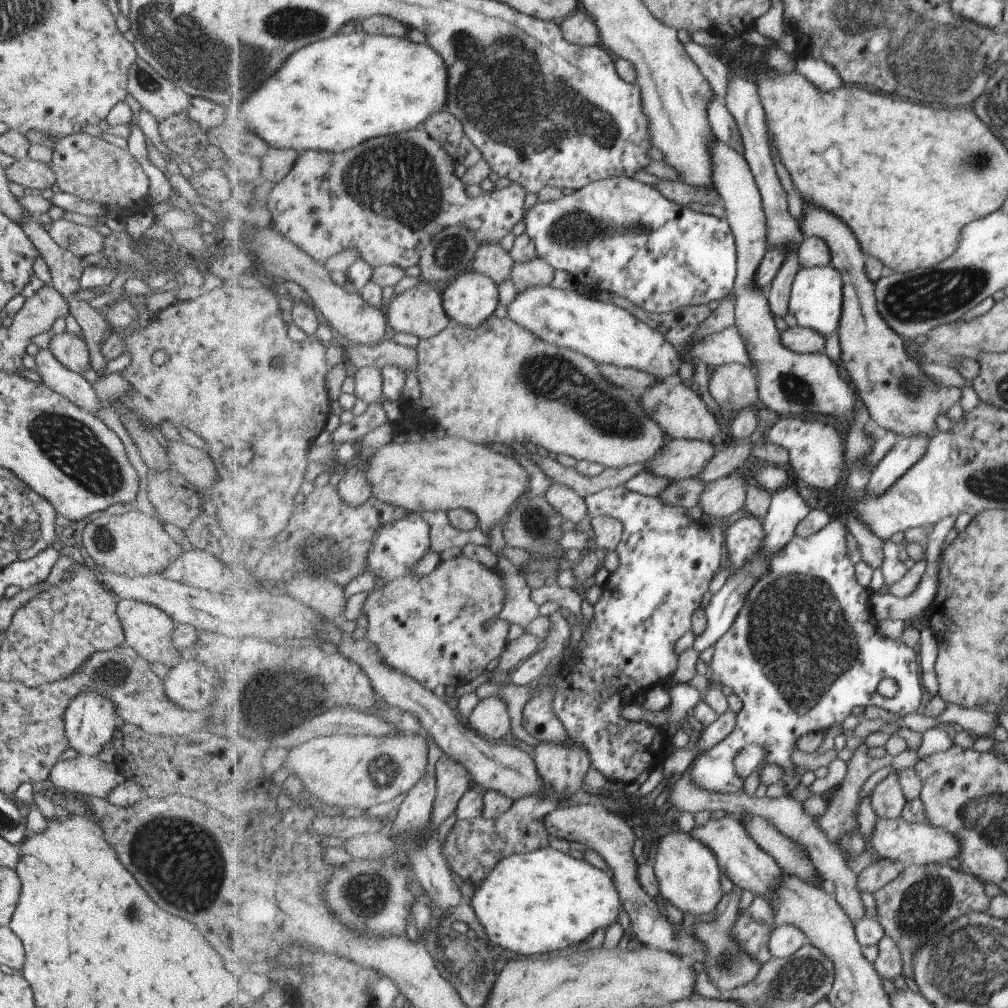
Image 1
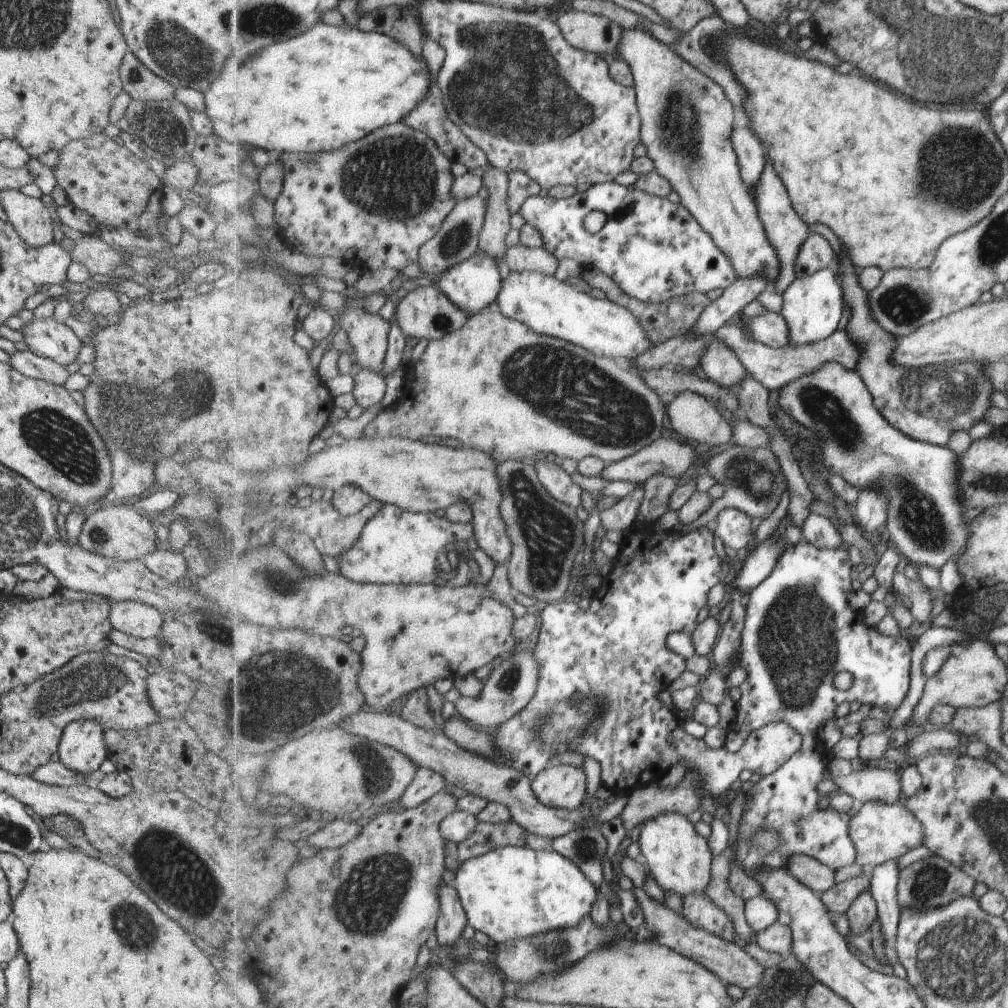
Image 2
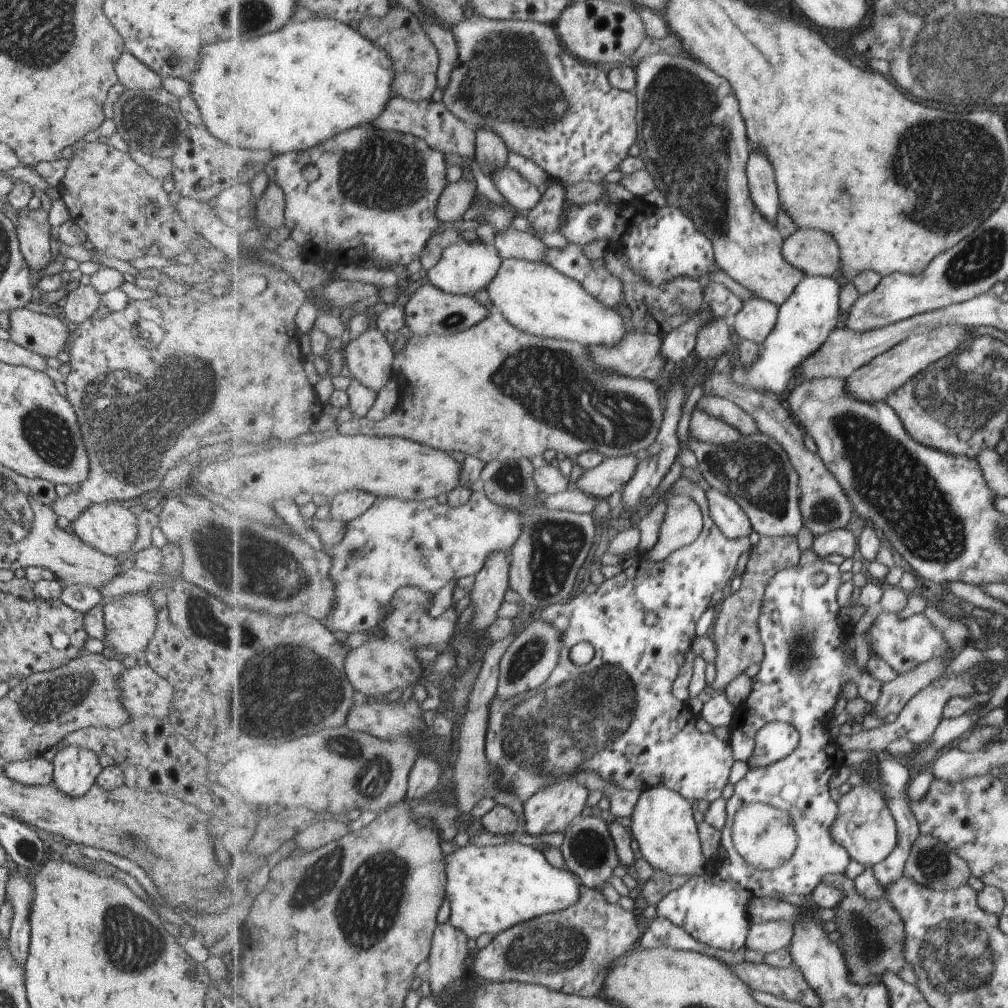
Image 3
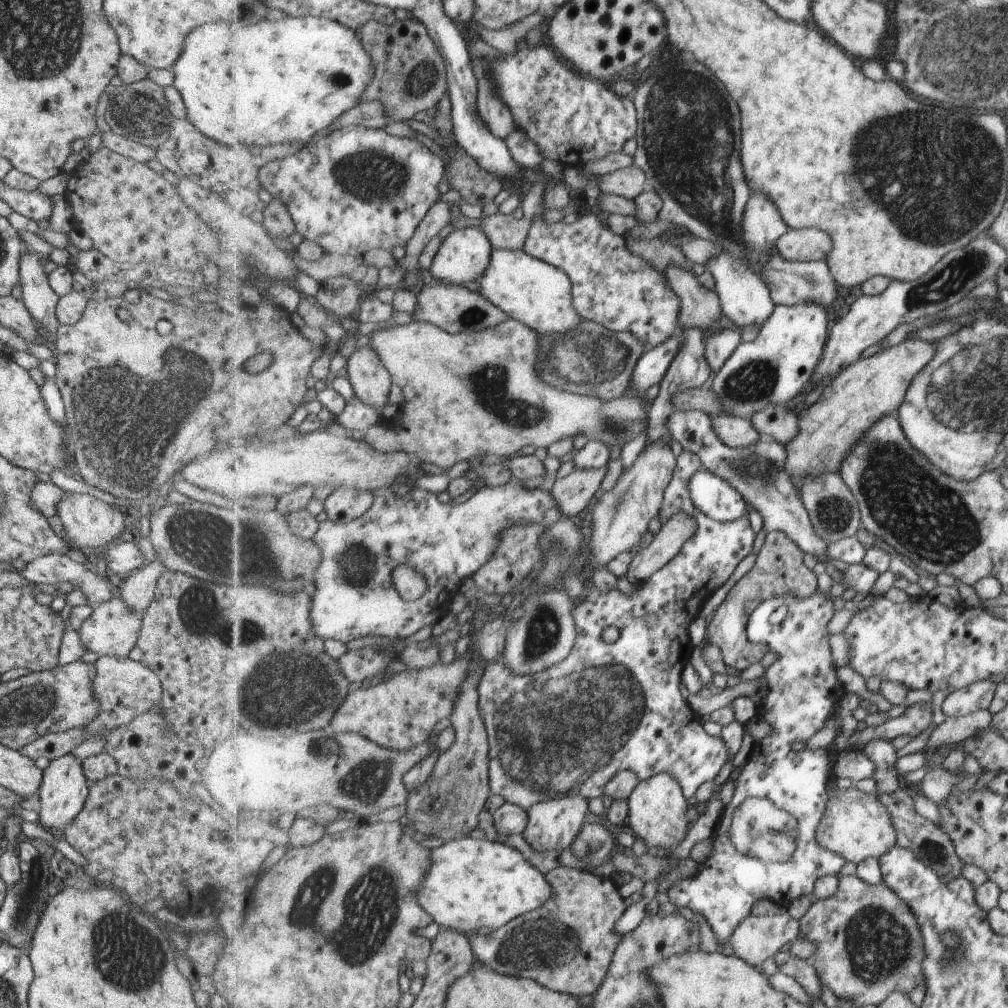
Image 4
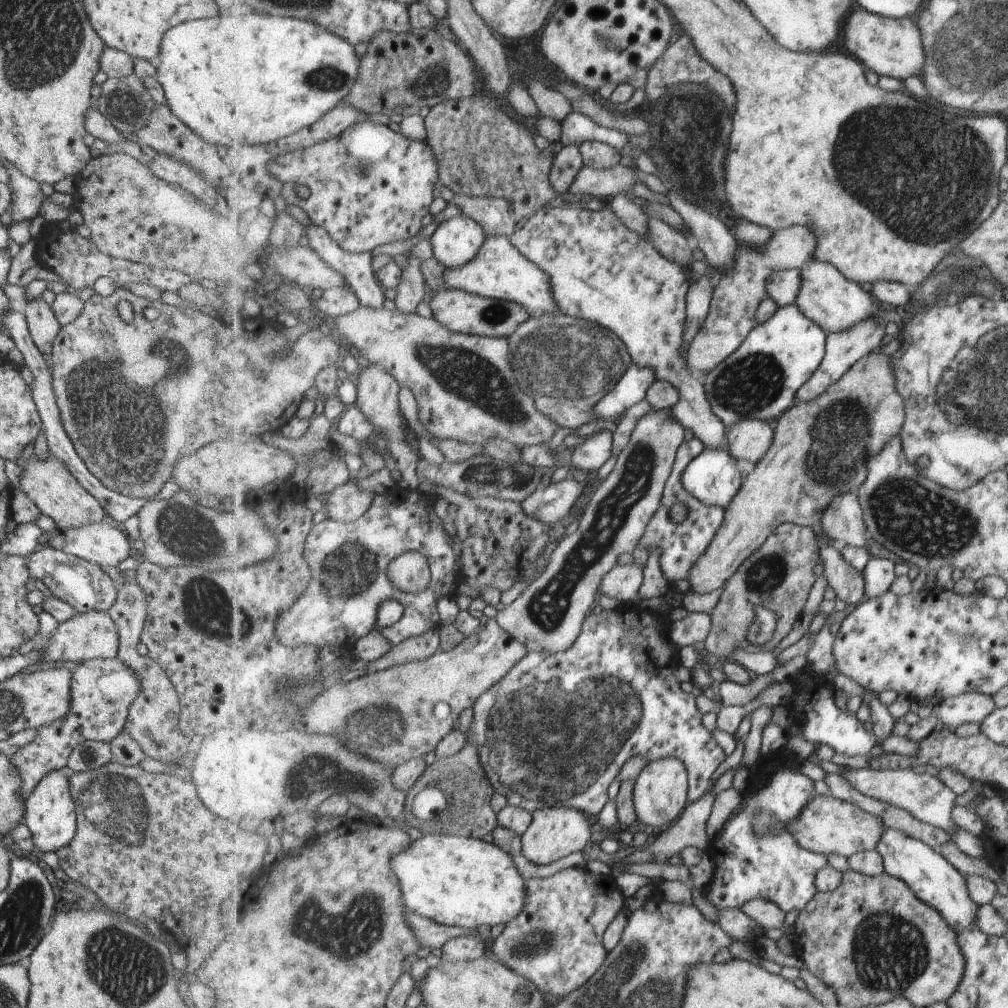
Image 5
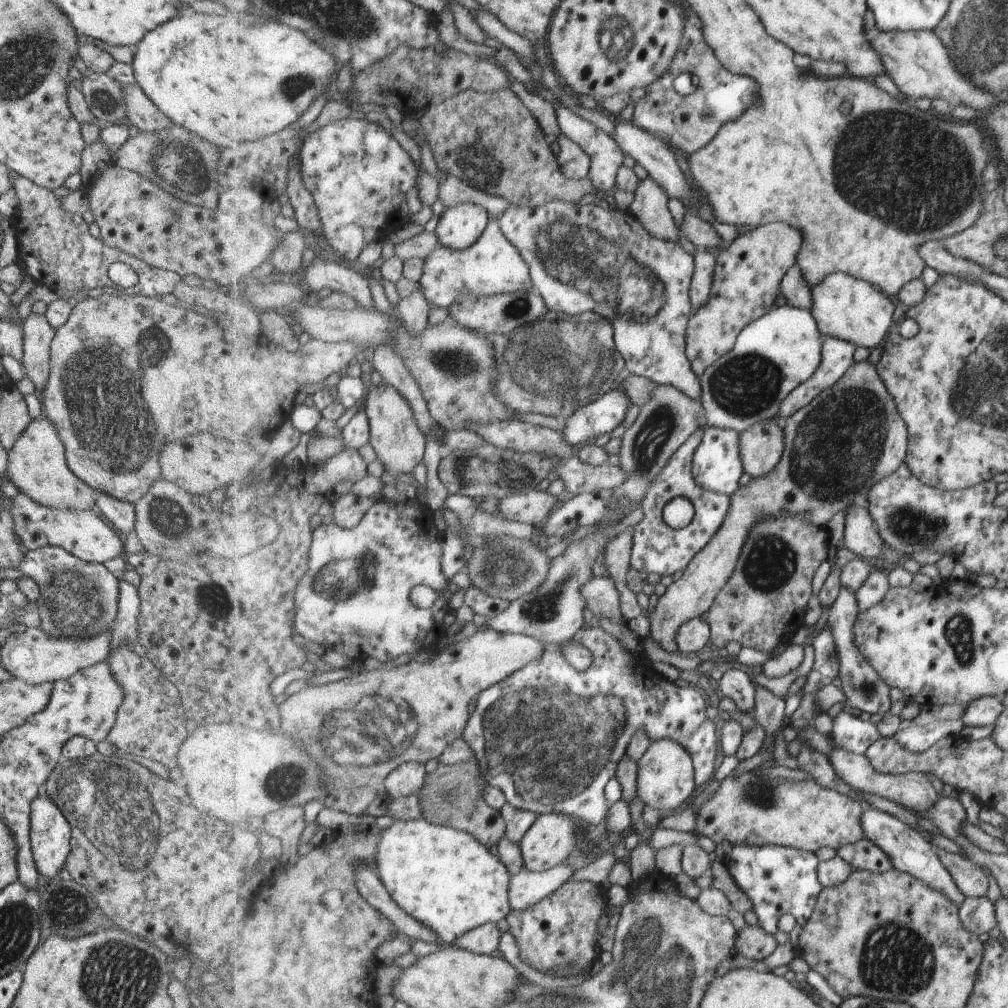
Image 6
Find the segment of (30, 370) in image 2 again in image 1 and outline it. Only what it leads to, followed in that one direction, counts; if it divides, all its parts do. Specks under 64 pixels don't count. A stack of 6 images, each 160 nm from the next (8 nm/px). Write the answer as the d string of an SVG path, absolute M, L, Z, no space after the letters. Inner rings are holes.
M39 349L33 359L37 366L36 371L47 388L58 392L90 415L94 416L103 407L104 404L97 399L85 377L61 366L49 349Z

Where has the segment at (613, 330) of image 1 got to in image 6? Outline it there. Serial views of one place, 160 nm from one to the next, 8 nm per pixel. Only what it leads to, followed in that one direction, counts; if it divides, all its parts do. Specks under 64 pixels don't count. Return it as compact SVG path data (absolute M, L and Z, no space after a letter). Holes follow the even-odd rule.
M490 221L486 232L464 251L454 251L440 245L425 259L424 273L419 282L427 300L435 306L450 310L461 296L491 296L535 289L530 275L530 263L506 237L500 222Z

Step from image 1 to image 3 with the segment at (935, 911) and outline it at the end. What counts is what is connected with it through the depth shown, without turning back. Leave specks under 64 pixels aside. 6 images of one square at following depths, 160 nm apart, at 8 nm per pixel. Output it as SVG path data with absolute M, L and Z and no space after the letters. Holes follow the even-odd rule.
M919 835L906 858L903 877L934 891L950 891L967 885L970 869L966 862L947 850L931 835Z

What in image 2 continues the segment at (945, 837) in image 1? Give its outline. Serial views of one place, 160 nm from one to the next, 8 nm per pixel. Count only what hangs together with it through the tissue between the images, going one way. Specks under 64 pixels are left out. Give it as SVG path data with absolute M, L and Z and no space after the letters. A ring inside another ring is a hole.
M873 801L859 807L858 812L850 822L850 835L858 847L858 859L860 866L879 866L887 861L894 861L898 856L905 854L912 848L922 844L925 834L922 823L908 811L901 803L888 805L887 803Z

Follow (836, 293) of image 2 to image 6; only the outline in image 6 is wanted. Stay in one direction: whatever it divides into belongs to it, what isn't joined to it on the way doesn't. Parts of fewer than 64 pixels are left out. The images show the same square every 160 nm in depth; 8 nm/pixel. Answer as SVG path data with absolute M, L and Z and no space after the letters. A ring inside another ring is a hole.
M775 306L769 314L750 322L733 350L701 376L707 426L742 433L758 422L775 419L783 401L821 366L823 338L811 311L801 307Z

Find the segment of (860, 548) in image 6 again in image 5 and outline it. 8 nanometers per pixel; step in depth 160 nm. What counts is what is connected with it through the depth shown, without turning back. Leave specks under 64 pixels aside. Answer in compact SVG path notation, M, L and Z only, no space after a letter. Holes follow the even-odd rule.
M847 492L833 496L831 506L821 518L822 529L839 546L865 548L869 539L869 530L865 522L865 510L861 506L858 494Z

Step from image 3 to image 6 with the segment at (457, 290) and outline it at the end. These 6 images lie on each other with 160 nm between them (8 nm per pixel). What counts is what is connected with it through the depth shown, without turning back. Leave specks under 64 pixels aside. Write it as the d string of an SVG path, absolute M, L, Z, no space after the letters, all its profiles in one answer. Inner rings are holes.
M463 203L448 208L441 215L435 231L441 245L454 251L464 251L486 232L490 221L490 214L485 207Z

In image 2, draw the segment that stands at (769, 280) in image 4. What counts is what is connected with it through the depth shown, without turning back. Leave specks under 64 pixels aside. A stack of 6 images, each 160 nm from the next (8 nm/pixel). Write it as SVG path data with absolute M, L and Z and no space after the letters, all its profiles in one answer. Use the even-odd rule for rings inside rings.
M626 28L618 44L617 54L629 63L634 74L634 87L642 118L642 144L654 163L654 170L671 181L681 203L694 214L718 247L731 258L739 277L763 275L774 284L782 263L766 234L765 223L758 212L753 191L742 177L738 152L732 142L735 124L742 120L741 113L733 108L725 90L717 82L699 72L695 65L687 62L673 47L660 41L647 29Z

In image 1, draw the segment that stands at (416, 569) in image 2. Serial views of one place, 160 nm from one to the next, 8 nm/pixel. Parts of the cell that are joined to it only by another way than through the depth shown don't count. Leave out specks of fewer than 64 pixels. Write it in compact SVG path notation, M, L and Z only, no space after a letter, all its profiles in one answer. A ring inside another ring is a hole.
M411 513L399 520L387 523L378 530L374 540L374 548L368 554L368 568L375 573L377 578L397 581L400 578L413 574L413 566L427 554L429 550L429 524L421 518L419 513Z

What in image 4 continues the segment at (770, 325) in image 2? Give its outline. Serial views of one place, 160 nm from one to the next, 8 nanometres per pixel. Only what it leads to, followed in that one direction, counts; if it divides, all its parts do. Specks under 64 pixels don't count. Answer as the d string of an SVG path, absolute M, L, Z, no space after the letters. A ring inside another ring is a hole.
M723 250L719 255L710 260L705 268L712 273L715 280L715 291L719 295L722 311L728 320L739 329L751 325L765 324L774 313L776 304L771 296L768 284L762 279L762 276L751 268L751 264L743 259L737 259L728 255Z

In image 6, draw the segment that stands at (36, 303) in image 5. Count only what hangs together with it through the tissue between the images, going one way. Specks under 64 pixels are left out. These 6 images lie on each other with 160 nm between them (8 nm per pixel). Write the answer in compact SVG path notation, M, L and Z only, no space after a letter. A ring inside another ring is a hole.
M35 311L30 312L22 322L22 370L34 384L37 395L48 377L50 342L54 331L46 316Z

